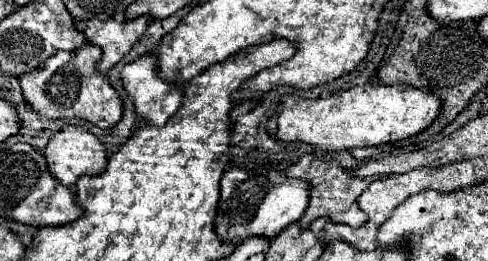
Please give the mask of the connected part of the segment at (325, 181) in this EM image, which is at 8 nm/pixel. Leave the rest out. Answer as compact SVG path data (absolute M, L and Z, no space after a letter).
M309 153L303 155L295 165L291 165L287 169L289 177L299 177L299 179L307 179L311 181L311 205L307 207L307 213L301 217L303 221L299 221L301 227L307 227L311 221L319 219L319 217L331 217L333 223L345 223L351 227L361 227L367 223L367 215L359 209L357 199L359 195L369 187L369 183L373 181L373 177L355 177L351 173L351 169L341 167L337 161L323 161L321 157Z

